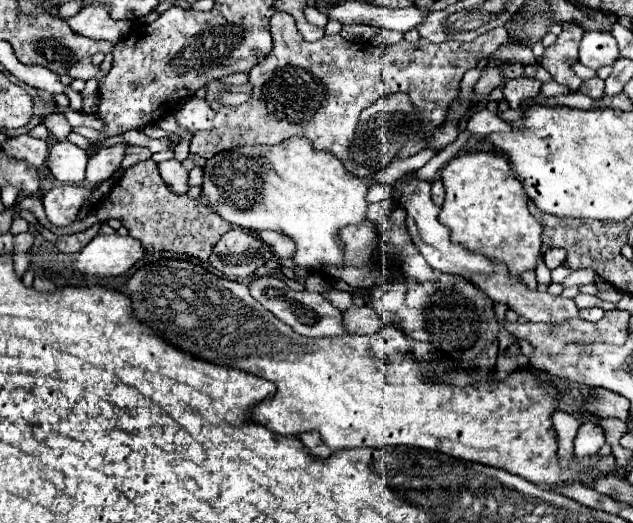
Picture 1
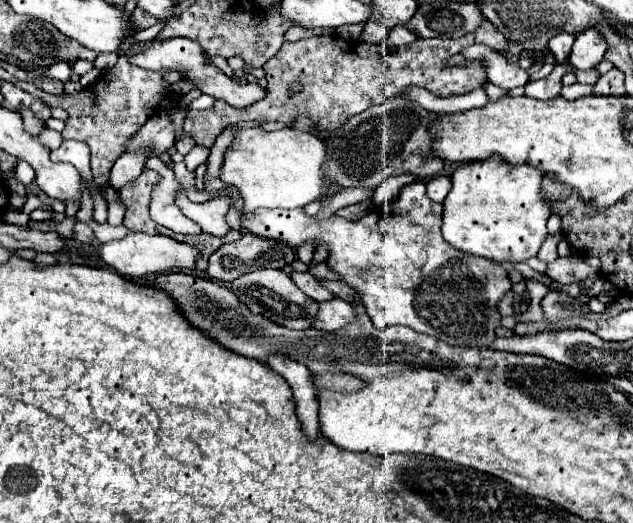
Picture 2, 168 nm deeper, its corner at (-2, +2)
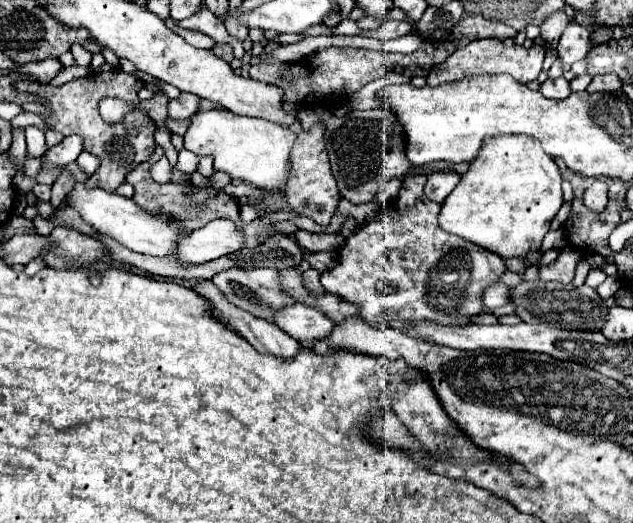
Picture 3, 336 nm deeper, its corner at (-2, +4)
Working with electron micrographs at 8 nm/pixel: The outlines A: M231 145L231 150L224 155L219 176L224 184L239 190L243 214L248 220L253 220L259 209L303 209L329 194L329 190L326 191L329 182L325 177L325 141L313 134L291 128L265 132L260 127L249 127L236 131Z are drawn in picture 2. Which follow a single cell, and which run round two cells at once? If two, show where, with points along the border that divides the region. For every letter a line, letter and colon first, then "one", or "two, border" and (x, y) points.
A: one

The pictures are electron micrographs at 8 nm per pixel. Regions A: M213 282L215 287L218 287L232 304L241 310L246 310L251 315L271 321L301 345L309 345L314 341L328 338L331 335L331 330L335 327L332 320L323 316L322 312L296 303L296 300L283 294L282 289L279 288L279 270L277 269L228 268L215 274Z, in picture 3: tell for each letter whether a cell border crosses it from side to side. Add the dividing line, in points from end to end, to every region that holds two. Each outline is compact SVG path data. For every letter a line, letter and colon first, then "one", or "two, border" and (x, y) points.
A: two, border (295, 303), (289, 303), (280, 307), (273, 314), (272, 321)

